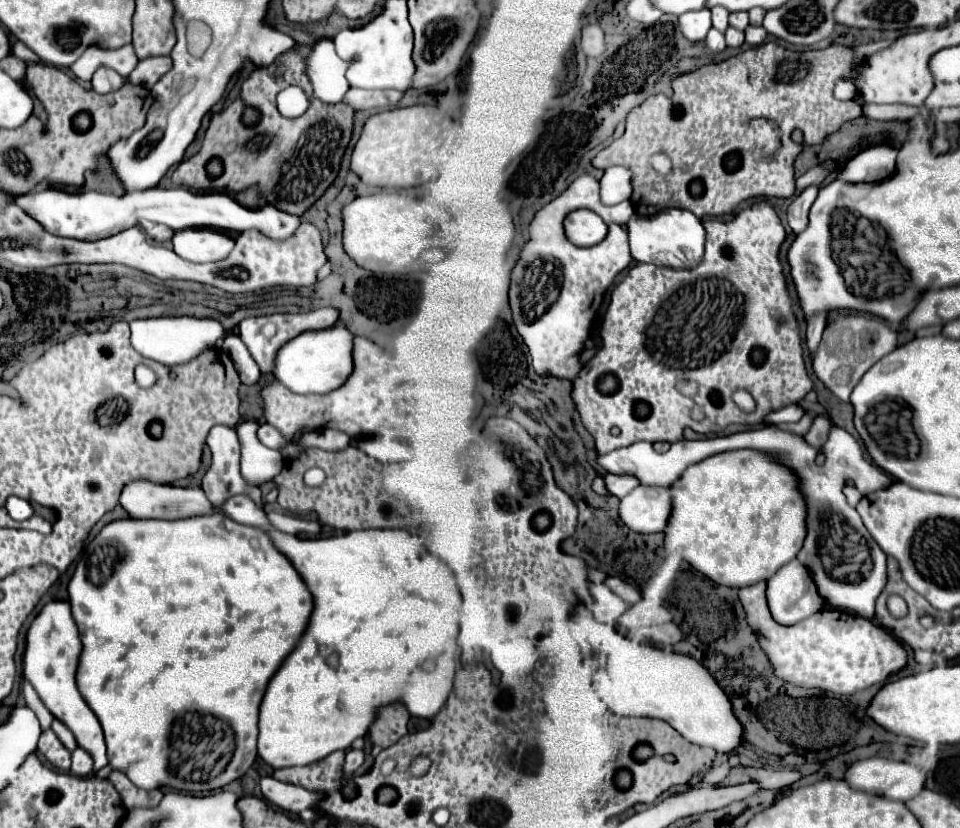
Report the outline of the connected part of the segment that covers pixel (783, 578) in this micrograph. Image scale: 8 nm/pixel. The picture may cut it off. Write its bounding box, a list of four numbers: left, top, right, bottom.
[767,560,827,626]

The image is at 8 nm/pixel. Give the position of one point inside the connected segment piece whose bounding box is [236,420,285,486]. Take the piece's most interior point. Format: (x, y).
(258, 463)

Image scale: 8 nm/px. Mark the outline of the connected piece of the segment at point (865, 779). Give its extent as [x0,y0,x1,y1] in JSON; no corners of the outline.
[845,756,927,802]

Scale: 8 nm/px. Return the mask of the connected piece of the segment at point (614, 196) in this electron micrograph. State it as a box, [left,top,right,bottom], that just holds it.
[601,166,633,204]

